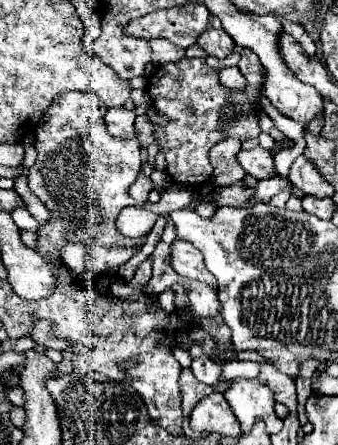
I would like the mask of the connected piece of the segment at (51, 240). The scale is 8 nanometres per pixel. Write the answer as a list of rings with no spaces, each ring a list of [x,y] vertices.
[[[66,91],[60,93],[50,109],[44,113],[38,129],[36,129],[36,165],[28,169],[28,187],[30,191],[52,211],[50,223],[42,225],[38,231],[38,253],[56,263],[60,257],[60,247],[66,243],[82,243],[82,245],[130,245],[132,241],[116,231],[114,223],[118,211],[126,205],[134,205],[128,197],[128,187],[136,181],[140,173],[140,143],[136,139],[118,139],[108,135],[104,127],[106,105],[102,105],[100,97],[86,91]]]

